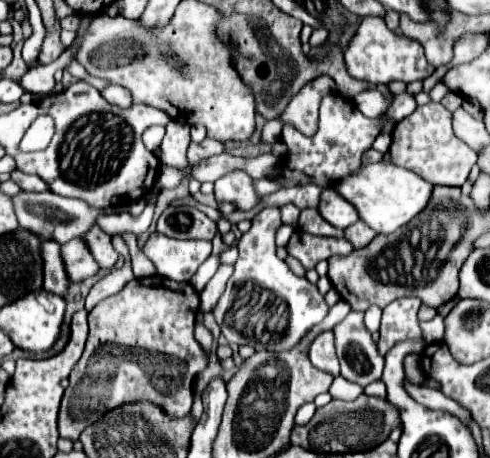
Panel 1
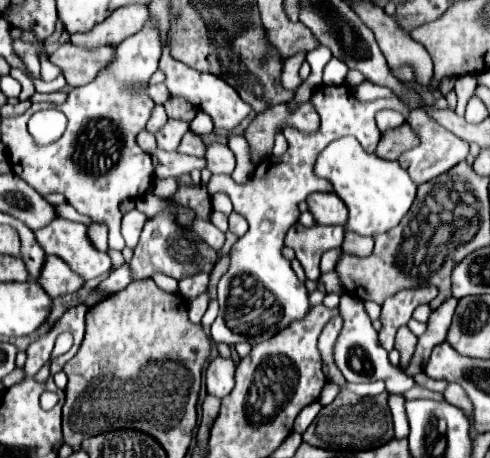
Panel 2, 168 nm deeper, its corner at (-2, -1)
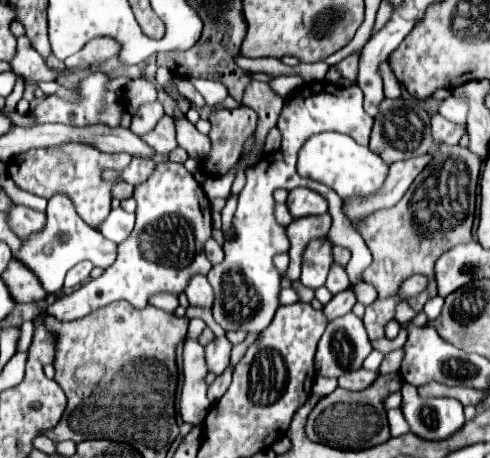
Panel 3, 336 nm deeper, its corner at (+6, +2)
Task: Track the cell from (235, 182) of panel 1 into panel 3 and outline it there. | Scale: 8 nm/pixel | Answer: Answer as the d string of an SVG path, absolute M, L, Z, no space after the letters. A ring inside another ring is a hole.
M184 115L182 117L174 117L174 125L176 125L178 145L182 149L186 149L186 153L192 159L200 161L200 157L204 157L204 153L208 153L208 145L210 145L208 137L198 133L196 127L188 119L184 119Z

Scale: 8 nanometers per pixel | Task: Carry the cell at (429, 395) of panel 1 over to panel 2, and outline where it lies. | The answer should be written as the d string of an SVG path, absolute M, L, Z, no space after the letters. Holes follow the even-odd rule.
M342 294L338 310L340 310L340 316L344 320L344 326L342 326L342 332L340 332L338 342L336 342L334 360L336 360L338 368L342 370L344 378L348 382L378 382L378 380L384 380L386 392L400 394L400 396L404 392L408 392L410 388L414 388L416 382L412 380L412 376L408 376L402 368L390 364L388 352L380 346L378 332L374 330L372 320L370 320L368 312L364 310L364 304L360 300L348 296L348 294Z

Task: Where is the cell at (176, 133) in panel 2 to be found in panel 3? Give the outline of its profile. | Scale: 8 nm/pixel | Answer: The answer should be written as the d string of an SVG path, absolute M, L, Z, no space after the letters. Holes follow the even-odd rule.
M158 101L154 103L146 103L146 105L140 105L136 115L132 115L132 123L130 123L130 129L136 133L136 135L144 135L148 133L150 129L154 129L156 121L164 115L164 109Z

